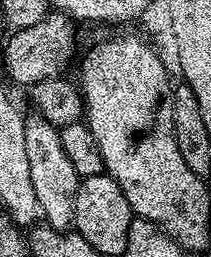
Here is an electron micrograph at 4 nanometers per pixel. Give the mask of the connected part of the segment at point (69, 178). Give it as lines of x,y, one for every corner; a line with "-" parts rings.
38,116
25,121
25,153
29,159
29,180
33,180
33,192
37,192
37,204
42,221
52,230
66,231
75,221
73,204
80,184
80,176
73,168
65,150
61,148
59,130

